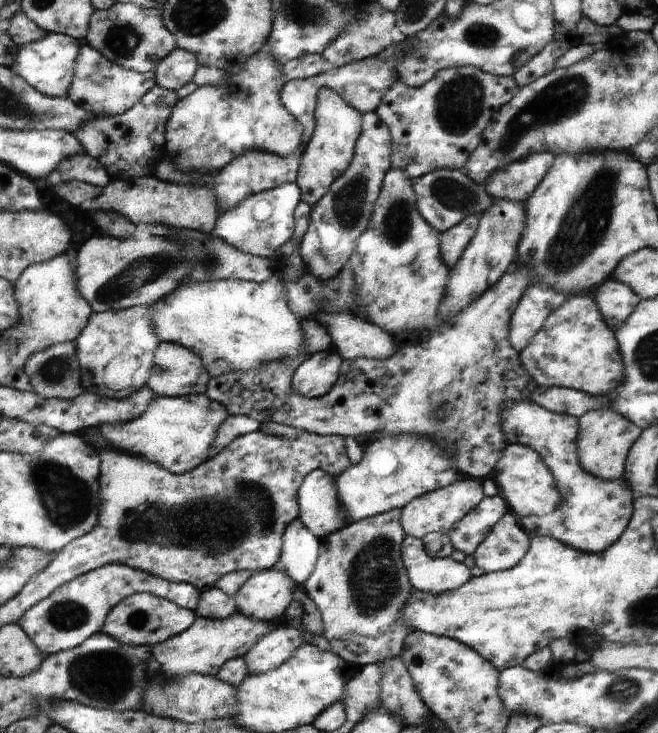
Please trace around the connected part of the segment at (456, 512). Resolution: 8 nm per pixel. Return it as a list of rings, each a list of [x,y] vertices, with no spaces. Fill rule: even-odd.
[[[461,476],[454,485],[445,486],[431,493],[423,494],[410,504],[404,507],[404,530],[408,530],[407,536],[414,536],[422,539],[432,532],[448,534],[456,522],[466,516],[472,508],[476,508],[480,501],[485,497],[482,492],[483,480],[473,479],[472,477]]]

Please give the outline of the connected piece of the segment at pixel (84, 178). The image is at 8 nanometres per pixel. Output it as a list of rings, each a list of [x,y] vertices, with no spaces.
[[[88,153],[76,154],[64,160],[52,174],[49,183],[56,187],[64,182],[85,182],[94,186],[105,187],[111,178],[104,166]]]

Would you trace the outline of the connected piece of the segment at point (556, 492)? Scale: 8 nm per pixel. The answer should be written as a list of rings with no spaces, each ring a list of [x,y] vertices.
[[[507,443],[503,458],[492,473],[492,479],[499,488],[499,494],[510,505],[510,512],[519,518],[523,516],[546,516],[558,509],[564,502],[563,492],[557,486],[555,476],[530,446],[520,443]]]

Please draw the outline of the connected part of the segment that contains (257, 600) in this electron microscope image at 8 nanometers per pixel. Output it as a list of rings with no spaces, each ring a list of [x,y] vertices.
[[[268,569],[248,578],[233,599],[237,610],[248,618],[272,623],[290,608],[297,586],[285,572]]]

